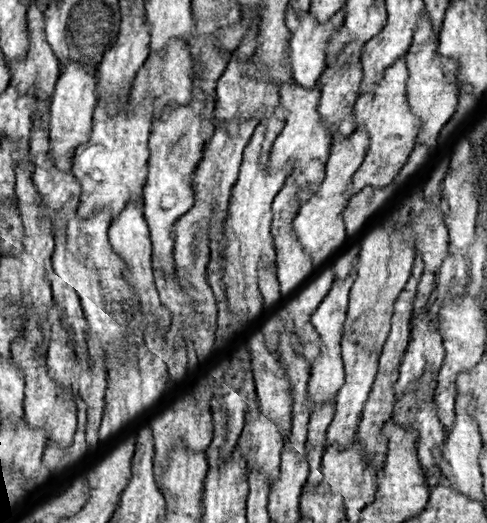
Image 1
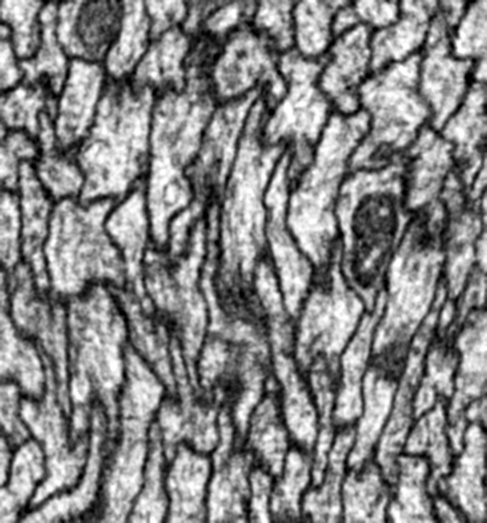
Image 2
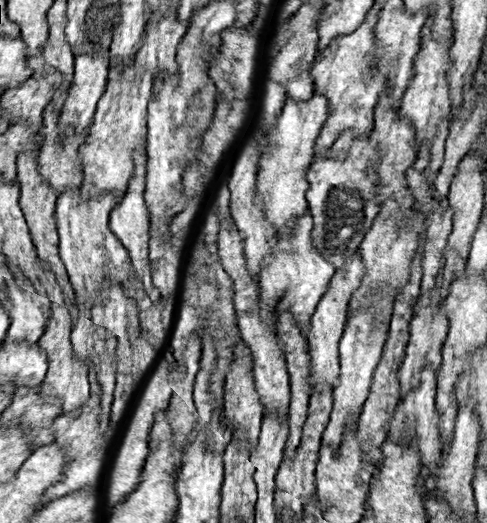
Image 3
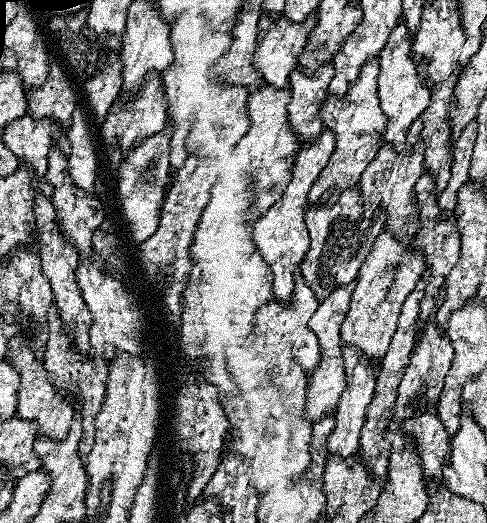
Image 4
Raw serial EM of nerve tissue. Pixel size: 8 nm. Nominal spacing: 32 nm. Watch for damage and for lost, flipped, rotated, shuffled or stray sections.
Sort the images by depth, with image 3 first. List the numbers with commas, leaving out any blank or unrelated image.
3, 2, 1, 4

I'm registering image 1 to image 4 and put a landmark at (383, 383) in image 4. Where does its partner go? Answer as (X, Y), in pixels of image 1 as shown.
(380, 381)

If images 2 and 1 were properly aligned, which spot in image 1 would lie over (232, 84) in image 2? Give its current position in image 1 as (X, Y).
(236, 102)

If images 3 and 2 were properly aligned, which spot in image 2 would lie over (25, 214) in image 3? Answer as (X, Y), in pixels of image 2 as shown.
(22, 214)

